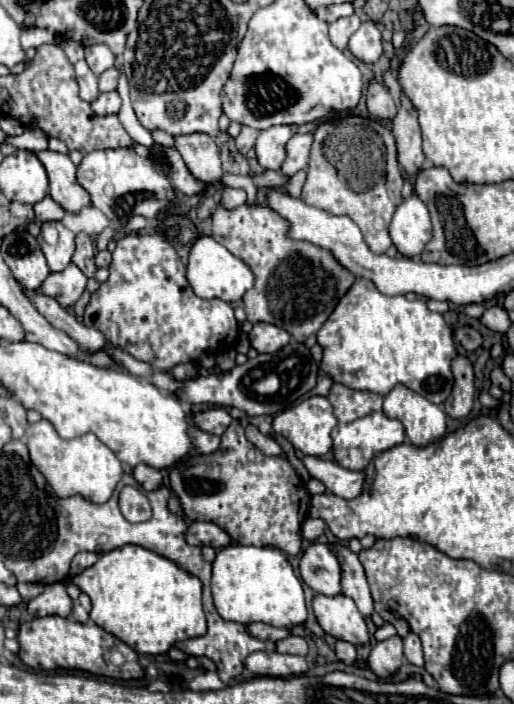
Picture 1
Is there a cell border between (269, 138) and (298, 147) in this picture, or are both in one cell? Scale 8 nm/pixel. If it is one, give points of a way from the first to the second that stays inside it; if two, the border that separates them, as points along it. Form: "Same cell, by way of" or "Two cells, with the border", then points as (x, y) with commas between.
Two cells, with the border (280, 170), (286, 158), (286, 143), (289, 142), (289, 140), (295, 135), (295, 132), (297, 131)

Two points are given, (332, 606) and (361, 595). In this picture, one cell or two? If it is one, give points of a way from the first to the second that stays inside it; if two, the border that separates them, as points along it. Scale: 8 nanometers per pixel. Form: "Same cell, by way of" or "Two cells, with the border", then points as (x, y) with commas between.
Two cells, with the border (343, 594), (346, 595), (346, 597), (350, 597), (350, 599), (354, 600), (354, 603), (356, 603), (358, 611), (365, 617), (365, 620), (369, 621)

